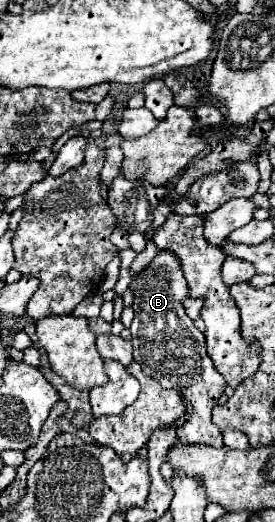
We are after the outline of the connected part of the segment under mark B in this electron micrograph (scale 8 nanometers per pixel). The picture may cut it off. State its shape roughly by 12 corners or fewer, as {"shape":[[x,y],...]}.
{"shape":[[181,264],[133,278],[133,360],[193,406],[181,444],[223,446],[227,382],[185,314]]}

